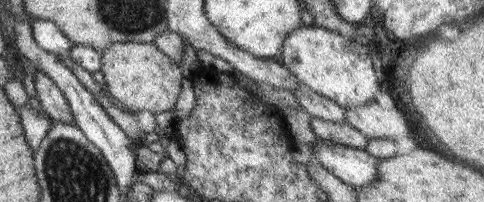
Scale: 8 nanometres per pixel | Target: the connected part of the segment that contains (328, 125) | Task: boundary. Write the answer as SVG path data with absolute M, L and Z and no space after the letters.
M311 117L312 132L323 141L335 142L352 148L364 149L367 145L367 136L346 121L332 122L318 117Z

